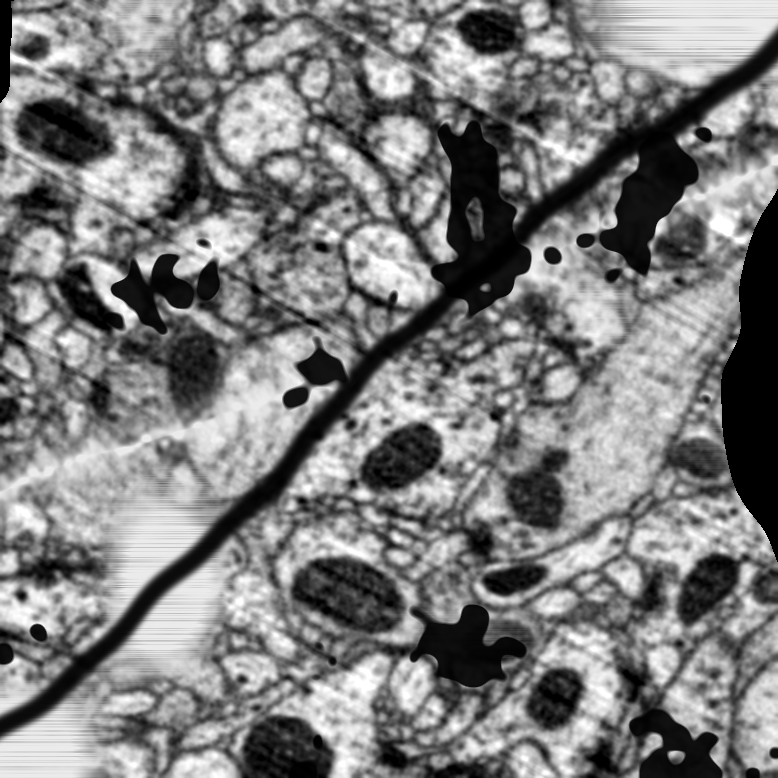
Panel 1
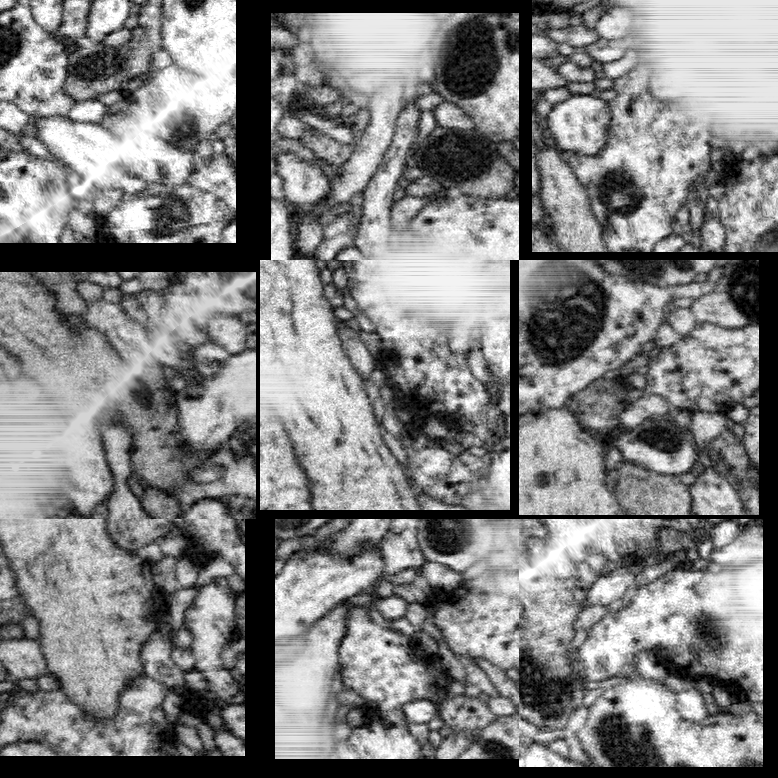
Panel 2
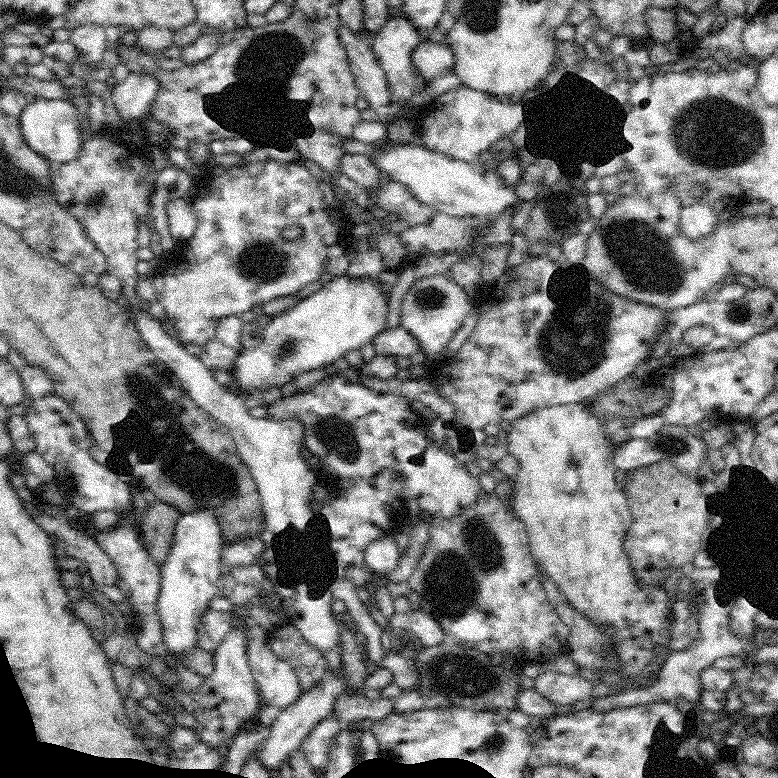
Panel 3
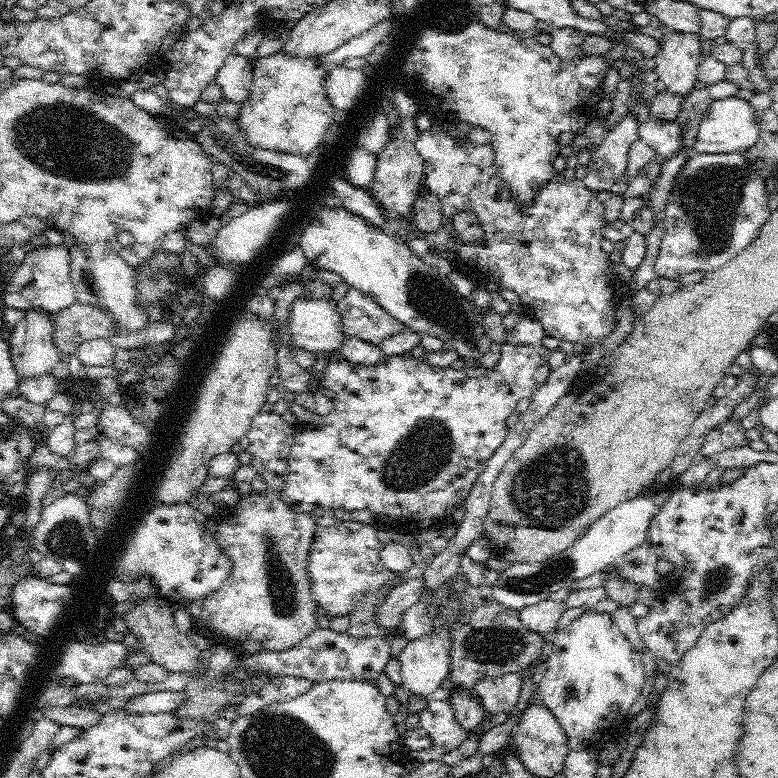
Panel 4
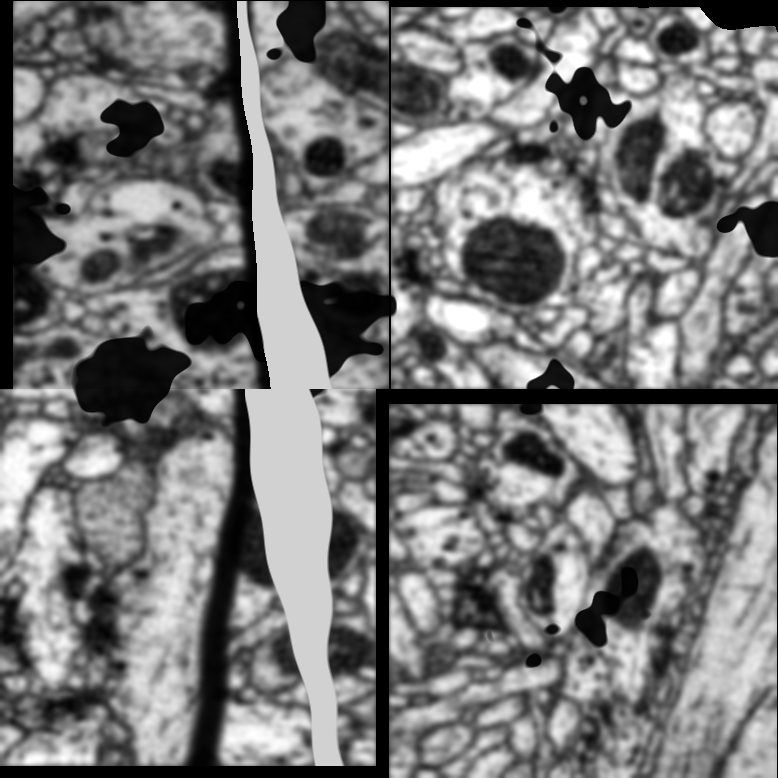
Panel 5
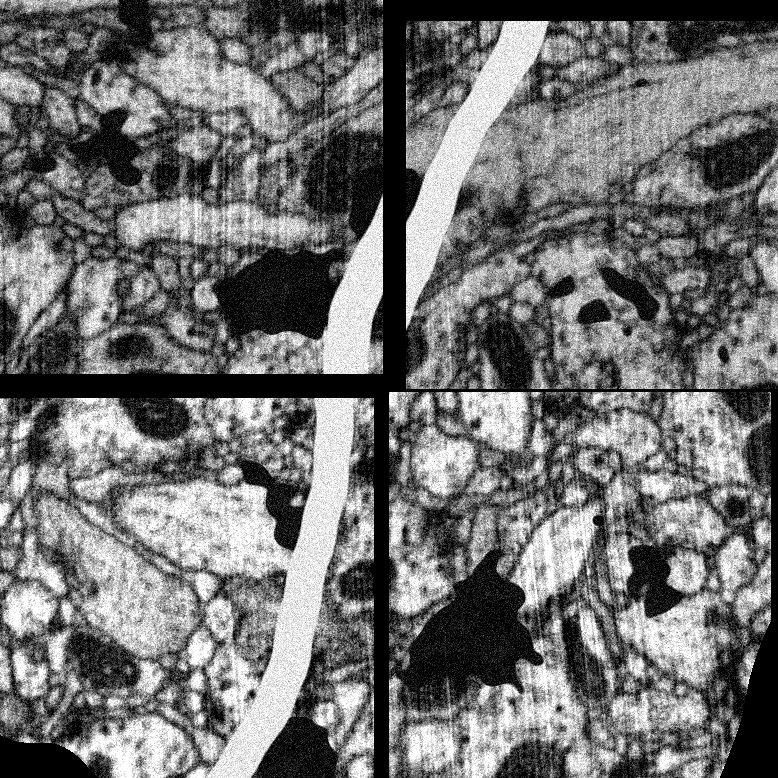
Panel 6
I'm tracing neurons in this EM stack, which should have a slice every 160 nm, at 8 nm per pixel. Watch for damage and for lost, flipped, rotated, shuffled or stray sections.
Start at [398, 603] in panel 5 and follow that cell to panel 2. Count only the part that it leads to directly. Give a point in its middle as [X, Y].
[372, 240]

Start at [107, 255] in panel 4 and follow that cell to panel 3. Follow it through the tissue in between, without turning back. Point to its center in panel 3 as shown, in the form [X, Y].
[698, 221]

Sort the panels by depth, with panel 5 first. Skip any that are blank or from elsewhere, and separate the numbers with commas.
5, 2, 3, 6, 4, 1

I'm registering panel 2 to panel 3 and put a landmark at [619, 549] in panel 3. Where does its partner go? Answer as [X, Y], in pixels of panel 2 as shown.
[92, 521]

